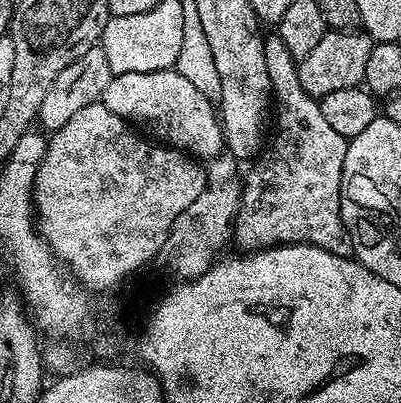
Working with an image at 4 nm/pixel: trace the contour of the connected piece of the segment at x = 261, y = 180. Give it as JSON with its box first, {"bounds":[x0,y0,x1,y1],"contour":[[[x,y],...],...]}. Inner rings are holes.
{"bounds":[232,35,353,257],"contour":[[[277,35],[267,36],[264,40],[264,63],[268,66],[268,79],[270,80],[270,92],[273,100],[276,102],[276,117],[278,113],[278,134],[273,134],[272,140],[269,142],[268,148],[249,166],[250,174],[246,177],[246,186],[241,186],[240,200],[238,202],[238,214],[234,217],[232,226],[233,244],[238,244],[242,251],[257,251],[259,249],[269,249],[272,245],[315,245],[324,251],[328,251],[337,257],[348,257],[353,254],[352,239],[348,235],[348,231],[342,222],[342,212],[340,211],[340,191],[342,190],[342,172],[344,171],[344,155],[348,138],[340,135],[339,132],[331,128],[331,124],[324,119],[319,102],[308,95],[308,91],[304,91],[304,87],[300,87],[300,75],[298,74],[298,61],[292,55],[292,51],[288,51],[288,47],[284,43],[284,39],[280,39]]]}

